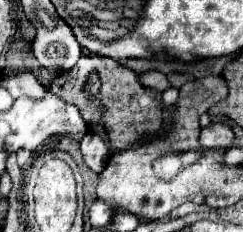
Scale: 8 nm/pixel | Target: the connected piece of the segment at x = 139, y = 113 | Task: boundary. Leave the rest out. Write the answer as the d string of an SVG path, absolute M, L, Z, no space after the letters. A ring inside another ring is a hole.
M84 53L68 73L60 73L52 81L50 89L66 103L76 105L86 123L102 123L114 149L126 149L138 141L154 139L162 131L162 117L156 115L156 105L162 105L162 93L144 87L134 71L130 71L128 67L116 67L114 61L108 61L104 57L92 57L92 53ZM90 73L98 73L102 83L96 101L90 99L84 91L84 83ZM100 105L108 109L104 115L98 113Z

